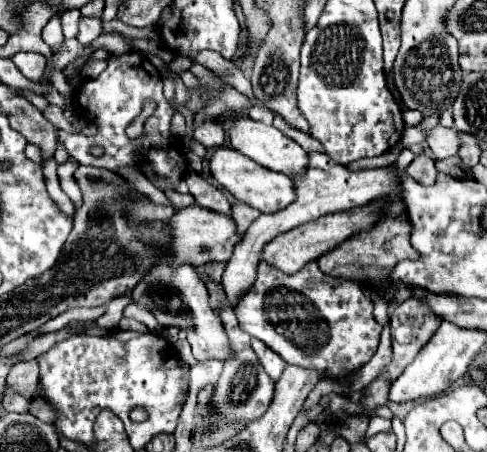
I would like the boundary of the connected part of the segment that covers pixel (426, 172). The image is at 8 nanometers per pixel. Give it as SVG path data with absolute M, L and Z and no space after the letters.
M416 155L414 161L408 165L406 173L408 173L410 177L418 179L418 181L424 183L424 185L432 185L438 171L436 171L434 161L432 161L430 157L426 157L426 155Z

